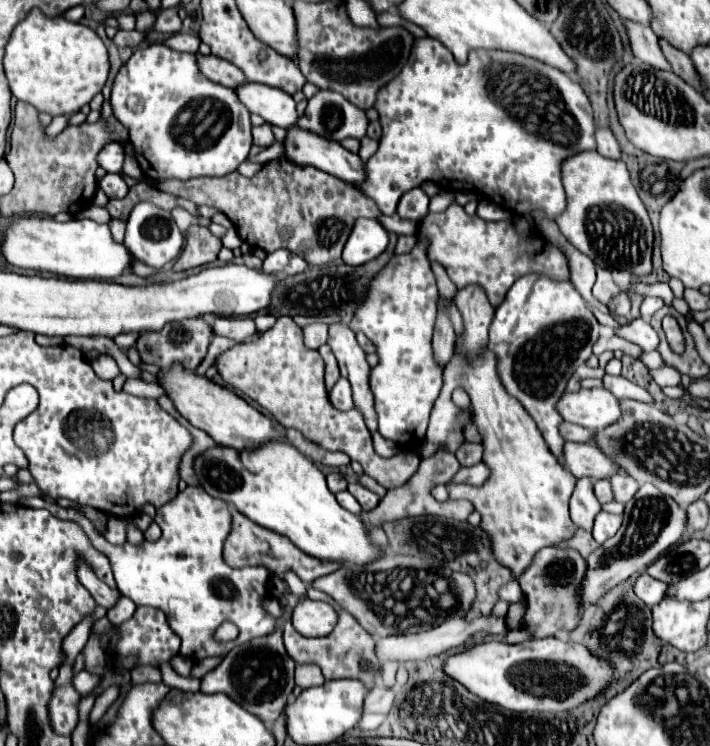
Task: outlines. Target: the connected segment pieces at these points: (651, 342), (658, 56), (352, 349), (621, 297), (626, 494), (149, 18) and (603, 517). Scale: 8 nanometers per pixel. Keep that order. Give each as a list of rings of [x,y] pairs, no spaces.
[[[634,318],[628,324],[620,326],[616,330],[616,336],[638,344],[642,350],[656,350],[656,346],[658,346],[656,330],[648,322],[644,322],[642,318]]]
[[[622,20],[624,28],[626,28],[626,36],[628,36],[628,44],[630,50],[636,58],[640,58],[642,62],[654,66],[654,68],[662,68],[662,70],[670,70],[670,64],[666,62],[664,54],[660,52],[656,34],[650,30],[650,26],[644,24],[632,24],[632,20]]]
[[[332,324],[330,334],[328,334],[328,346],[332,348],[340,374],[348,378],[352,384],[352,394],[354,394],[354,404],[364,416],[364,422],[370,432],[378,430],[378,420],[374,412],[374,400],[372,400],[372,390],[368,384],[370,376],[370,364],[366,362],[364,350],[358,346],[354,332],[344,326],[344,324]]]
[[[620,292],[618,296],[614,296],[608,306],[614,314],[630,314],[630,296],[628,296],[628,292]]]
[[[614,474],[612,478],[612,490],[614,490],[614,500],[626,504],[636,492],[638,492],[638,482],[630,476],[622,476],[622,474]]]
[[[143,11],[135,15],[136,17],[136,30],[146,31],[149,29],[156,21],[156,16],[151,11]]]
[[[600,512],[596,516],[596,520],[594,520],[594,530],[592,530],[594,540],[598,544],[604,544],[608,538],[612,538],[618,532],[620,524],[622,524],[622,516],[608,514],[608,512]]]

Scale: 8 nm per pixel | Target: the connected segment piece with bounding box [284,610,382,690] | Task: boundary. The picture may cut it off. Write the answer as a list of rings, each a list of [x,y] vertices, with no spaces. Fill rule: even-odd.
[[[344,610],[340,612],[340,630],[332,630],[324,638],[300,636],[294,630],[294,626],[290,622],[286,622],[284,624],[284,646],[286,646],[288,654],[298,664],[316,664],[316,666],[320,666],[326,680],[354,678],[354,680],[364,682],[364,686],[368,690],[372,690],[374,684],[376,684],[376,678],[380,676],[380,670],[382,670],[380,660],[376,660],[374,638],[368,632],[364,632],[364,628],[360,628],[360,624]],[[358,632],[360,632],[360,638],[358,638]]]

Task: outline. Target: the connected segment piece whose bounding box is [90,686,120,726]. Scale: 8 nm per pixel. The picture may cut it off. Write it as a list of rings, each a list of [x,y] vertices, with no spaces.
[[[110,686],[108,690],[104,690],[104,692],[96,698],[94,708],[92,708],[92,712],[90,712],[90,726],[94,726],[94,724],[104,716],[104,712],[106,712],[108,706],[118,698],[118,694],[120,694],[120,688],[118,688],[118,686]]]

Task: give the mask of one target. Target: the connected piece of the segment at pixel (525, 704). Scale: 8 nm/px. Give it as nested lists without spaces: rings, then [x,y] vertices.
[[[554,636],[506,644],[490,640],[448,656],[444,674],[464,684],[484,702],[498,704],[514,712],[566,712],[594,698],[614,678],[612,666],[594,658],[582,644],[558,640]]]

